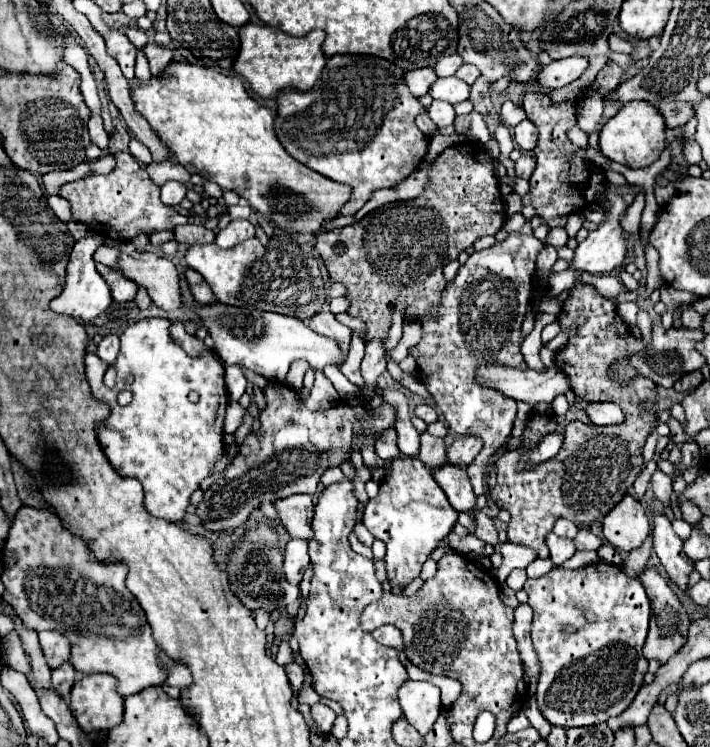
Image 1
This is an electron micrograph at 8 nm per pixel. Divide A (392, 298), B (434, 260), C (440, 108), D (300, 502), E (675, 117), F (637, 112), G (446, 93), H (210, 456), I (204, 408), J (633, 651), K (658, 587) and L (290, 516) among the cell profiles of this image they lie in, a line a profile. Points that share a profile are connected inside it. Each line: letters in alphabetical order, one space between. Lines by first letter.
A B
C
D L
E
F
G
H I
J
K

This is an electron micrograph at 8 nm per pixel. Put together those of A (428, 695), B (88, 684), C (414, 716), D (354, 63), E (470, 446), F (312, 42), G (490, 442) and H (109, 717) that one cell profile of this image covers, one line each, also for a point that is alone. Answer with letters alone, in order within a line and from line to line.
A C
B H
D
E
F
G

